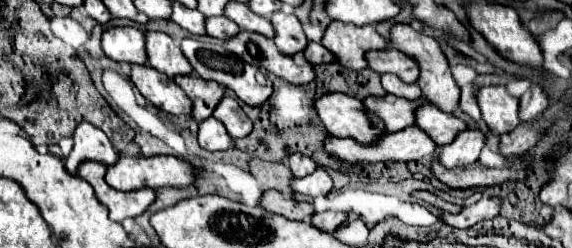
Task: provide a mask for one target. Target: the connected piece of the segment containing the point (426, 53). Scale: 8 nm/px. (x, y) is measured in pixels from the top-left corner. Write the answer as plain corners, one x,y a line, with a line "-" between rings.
398,24
398,26
394,26
394,28
392,28
392,34
390,34
390,42
392,42
396,48
400,48
402,52
410,54
410,56
418,62
418,66
420,66
418,86
422,88
424,98
430,100
436,108
442,108
444,112
456,112
458,100
460,100
460,88
458,88
458,84
454,82
454,78
452,78
448,60
446,60
446,56
442,54
440,44
438,44
434,38
424,36
422,32
418,32
416,28
412,28
412,26
408,26
408,24

